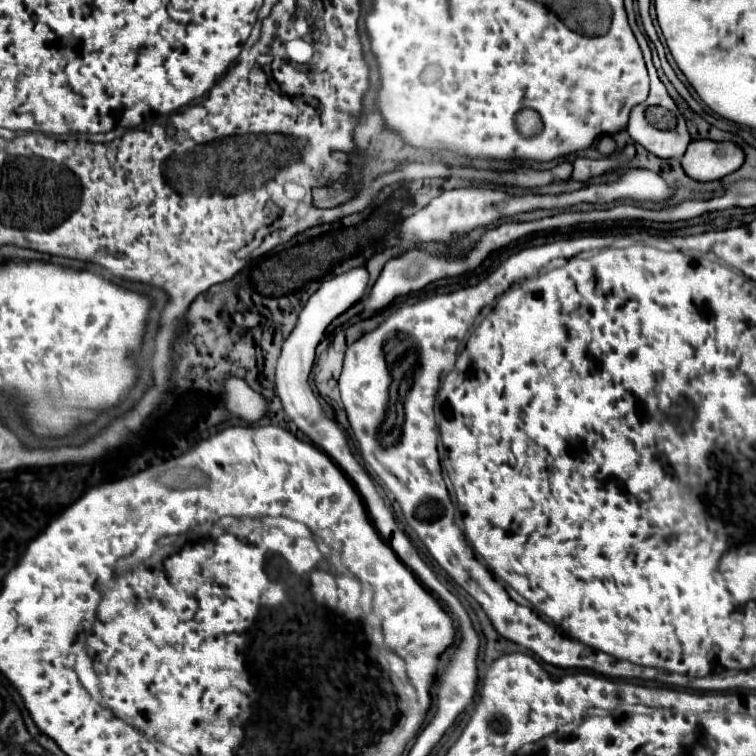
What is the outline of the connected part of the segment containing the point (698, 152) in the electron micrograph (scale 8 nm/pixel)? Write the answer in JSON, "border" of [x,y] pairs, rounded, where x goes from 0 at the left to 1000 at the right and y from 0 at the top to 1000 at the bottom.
{"border":[[[930,184],[914,187],[901,210],[901,221],[911,237],[938,242],[975,226],[983,218],[983,210],[985,205],[972,189],[946,189]]]}

